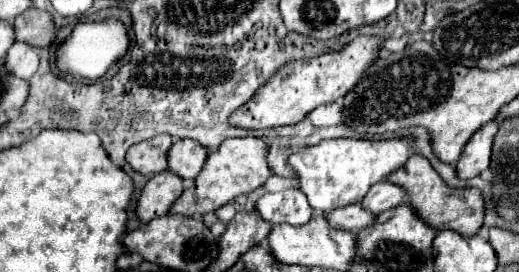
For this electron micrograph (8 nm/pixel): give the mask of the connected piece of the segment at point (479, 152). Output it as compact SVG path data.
M492 121L484 127L480 127L472 135L472 139L464 147L462 157L456 163L456 171L458 171L460 179L472 179L490 167L492 143L494 143L496 133L498 133L498 123Z

